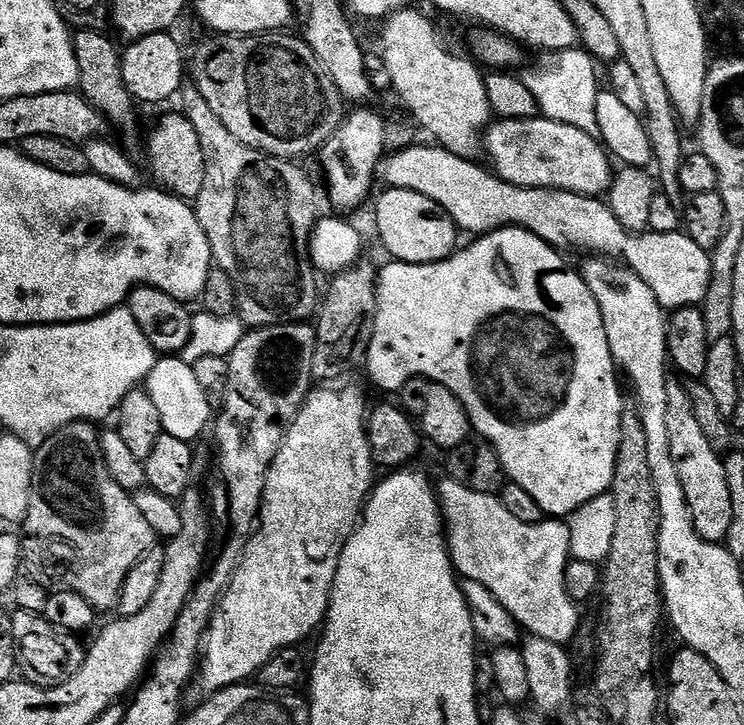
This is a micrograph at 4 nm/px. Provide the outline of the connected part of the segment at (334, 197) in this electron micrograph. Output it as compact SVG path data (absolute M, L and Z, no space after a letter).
M356 106L345 115L344 120L334 130L334 134L318 153L318 161L324 167L324 180L328 183L328 200L341 213L360 208L373 195L372 179L378 176L380 161L384 159L385 117L376 113L372 106Z

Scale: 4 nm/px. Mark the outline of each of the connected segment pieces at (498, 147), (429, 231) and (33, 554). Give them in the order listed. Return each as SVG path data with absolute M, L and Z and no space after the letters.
M545 118L497 119L487 129L482 144L486 149L486 156L488 152L489 158L492 159L491 167L496 175L501 176L507 184L513 184L519 188L561 188L563 192L577 192L583 196L599 197L601 194L607 193L614 175L613 161L603 143L595 135L584 133L572 125L558 121Z
M401 188L383 189L384 193L376 200L376 232L380 235L380 244L389 252L393 261L402 264L433 264L445 260L457 251L456 224L434 202L434 198L426 198L426 194L418 194L414 190Z
M83 420L62 426L62 430L46 438L46 442L35 449L30 510L24 519L22 531L22 564L25 569L28 567L27 575L38 584L86 598L93 610L117 607L126 574L142 558L142 554L146 554L146 550L158 544L156 531L150 522L146 522L146 518L142 518L142 510L138 510L133 493L118 486L110 470L106 470L100 456L97 425Z

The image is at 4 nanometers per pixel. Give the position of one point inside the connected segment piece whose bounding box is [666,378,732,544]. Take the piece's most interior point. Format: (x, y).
(701, 468)

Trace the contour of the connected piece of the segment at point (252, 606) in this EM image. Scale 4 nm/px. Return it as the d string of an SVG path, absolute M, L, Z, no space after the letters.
M320 386L309 392L300 412L284 433L284 440L268 471L256 531L204 632L202 659L198 664L200 688L204 694L251 681L275 652L303 645L303 640L312 631L315 633L327 617L340 555L374 487L374 461L366 423L369 405L364 405L364 396L358 389L336 387L340 386Z

